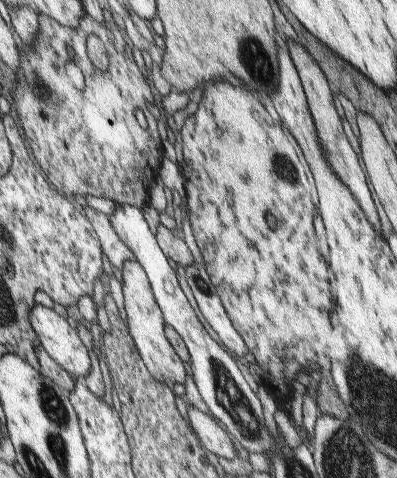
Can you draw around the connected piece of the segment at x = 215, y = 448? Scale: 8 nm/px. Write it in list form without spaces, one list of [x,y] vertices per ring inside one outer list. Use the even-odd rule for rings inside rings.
[[[189,404],[186,405],[186,412],[189,424],[205,450],[209,450],[217,457],[227,458],[227,460],[235,456],[231,436],[209,413],[203,414],[201,410]]]

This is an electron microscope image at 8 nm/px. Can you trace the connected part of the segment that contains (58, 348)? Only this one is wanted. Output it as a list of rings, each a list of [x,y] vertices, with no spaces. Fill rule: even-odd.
[[[40,304],[32,308],[29,324],[39,344],[56,364],[73,379],[82,379],[90,369],[89,349],[64,318]]]

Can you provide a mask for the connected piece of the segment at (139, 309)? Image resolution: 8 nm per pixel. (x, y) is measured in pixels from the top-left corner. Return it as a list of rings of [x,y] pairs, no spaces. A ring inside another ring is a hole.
[[[135,259],[132,261],[126,260],[122,264],[122,295],[127,330],[129,330],[133,344],[135,344],[135,348],[147,372],[153,379],[163,383],[165,380],[169,380],[169,382],[173,380],[173,385],[181,384],[183,376],[185,376],[183,364],[181,364],[181,359],[175,354],[175,351],[167,342],[167,338],[165,338],[163,332],[165,324],[159,306],[154,300],[143,268],[137,264]]]

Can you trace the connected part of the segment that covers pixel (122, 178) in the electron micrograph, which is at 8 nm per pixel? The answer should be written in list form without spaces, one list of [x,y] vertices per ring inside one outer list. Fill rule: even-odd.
[[[43,14],[38,15],[38,30],[31,44],[19,44],[19,68],[12,76],[14,88],[9,90],[11,94],[17,118],[20,120],[21,132],[24,132],[26,143],[29,144],[29,150],[40,164],[41,172],[47,177],[49,184],[53,184],[53,188],[57,192],[65,193],[65,196],[80,193],[85,196],[107,197],[115,205],[128,204],[133,208],[145,208],[145,204],[149,202],[149,184],[157,182],[159,177],[159,164],[161,158],[165,158],[165,140],[161,140],[161,128],[157,128],[157,100],[158,94],[155,94],[154,87],[151,86],[150,78],[145,76],[145,68],[141,68],[141,64],[137,64],[137,60],[133,60],[133,46],[127,40],[125,31],[118,26],[108,26],[104,22],[95,22],[88,14],[80,16],[77,28],[67,28],[64,24],[57,24],[56,20],[49,18]]]

